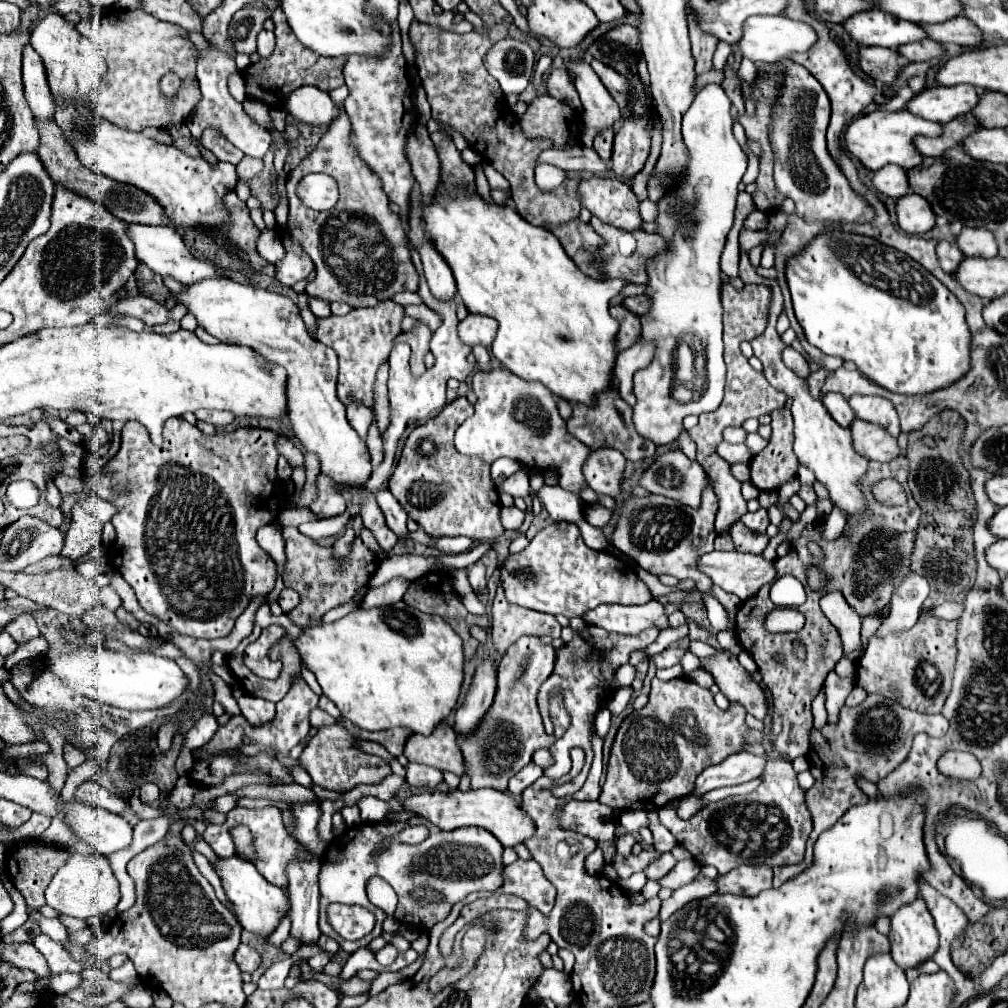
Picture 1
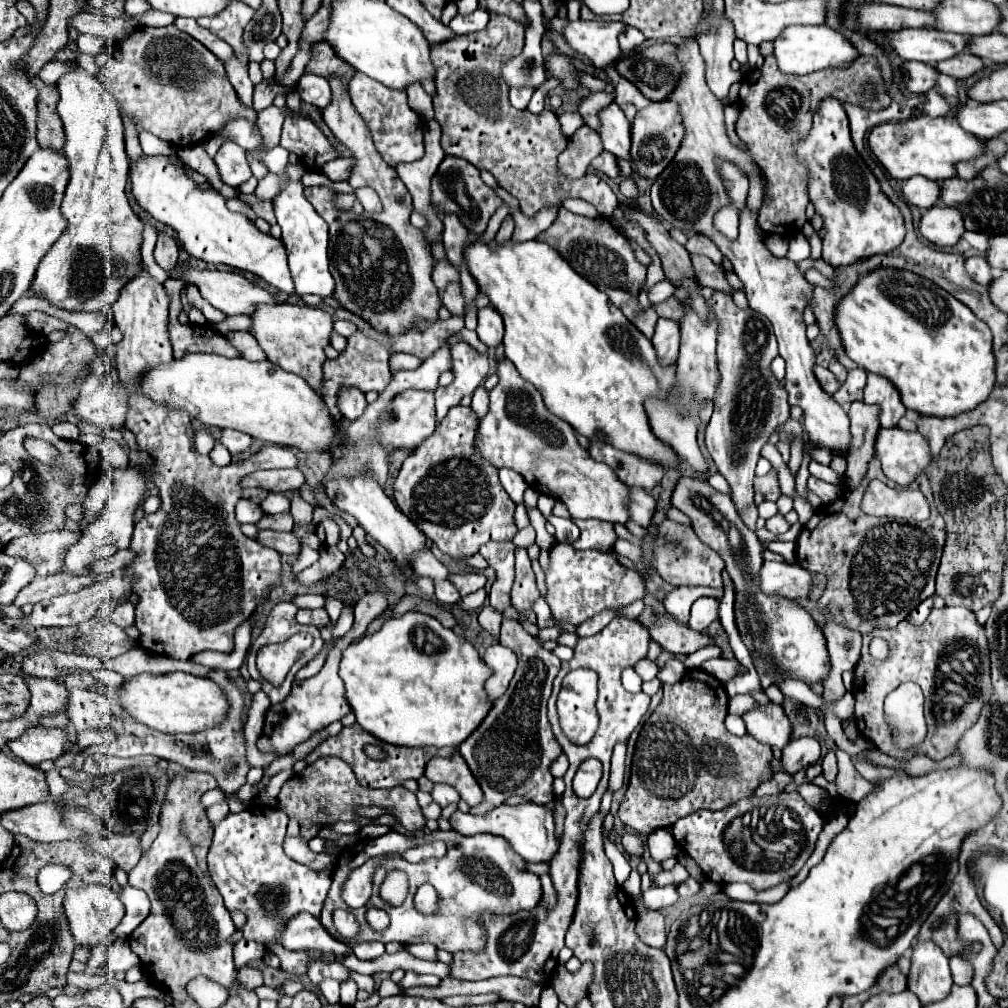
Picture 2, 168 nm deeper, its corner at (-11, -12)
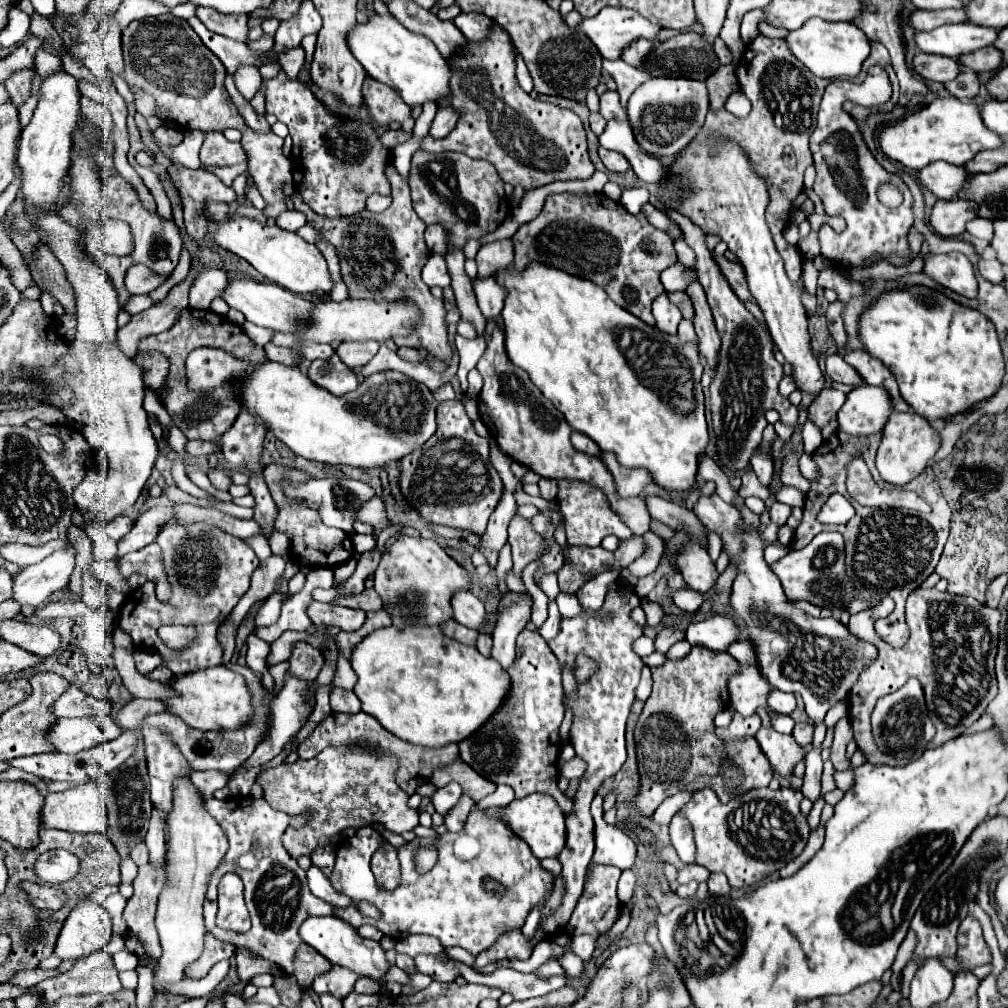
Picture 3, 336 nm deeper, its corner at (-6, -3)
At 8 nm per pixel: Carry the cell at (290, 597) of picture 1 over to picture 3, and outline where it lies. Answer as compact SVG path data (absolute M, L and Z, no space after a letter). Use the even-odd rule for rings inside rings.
M312 601L308 605L308 617L320 627L340 627L342 631L356 631L362 627L364 623L364 611L360 609L348 609L342 605L334 605L334 603L320 603L320 601Z

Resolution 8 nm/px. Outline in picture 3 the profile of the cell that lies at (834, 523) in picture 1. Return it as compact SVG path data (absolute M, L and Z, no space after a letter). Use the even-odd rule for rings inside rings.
M860 385L846 395L846 403L838 411L838 429L852 437L874 435L882 431L890 415L892 401L884 387Z

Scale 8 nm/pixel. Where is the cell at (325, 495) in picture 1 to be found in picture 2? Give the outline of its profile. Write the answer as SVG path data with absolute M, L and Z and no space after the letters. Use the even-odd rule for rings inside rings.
M323 520L317 526L317 538L319 538L323 548L335 546L339 542L339 526L337 526L337 522L335 520Z

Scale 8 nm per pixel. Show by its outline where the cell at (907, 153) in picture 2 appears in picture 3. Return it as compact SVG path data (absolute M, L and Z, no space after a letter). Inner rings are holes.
M956 97L936 99L930 105L922 107L920 111L912 113L910 117L900 119L898 123L884 125L880 129L878 143L888 159L900 163L908 171L918 171L938 159L952 165L964 165L976 153L984 149L996 149L1002 143L1000 135L984 127L978 111L980 111L978 105L964 103Z

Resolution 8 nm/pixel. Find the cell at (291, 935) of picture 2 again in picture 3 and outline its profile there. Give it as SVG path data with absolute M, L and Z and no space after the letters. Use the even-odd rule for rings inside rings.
M308 917L300 925L300 939L304 943L308 943L310 947L314 947L318 953L322 953L330 963L336 963L342 967L352 967L352 971L356 971L358 975L366 975L370 979L380 981L384 977L384 973L388 971L388 961L386 961L386 955L384 955L380 943L370 941L370 939L360 939L360 935L356 935L356 929L348 923L344 923L342 919Z

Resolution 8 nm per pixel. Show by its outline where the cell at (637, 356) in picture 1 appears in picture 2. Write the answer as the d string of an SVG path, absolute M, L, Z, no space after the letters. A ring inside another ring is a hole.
M659 318L655 326L655 334L651 338L657 354L661 356L661 364L671 364L679 354L679 322L669 318Z

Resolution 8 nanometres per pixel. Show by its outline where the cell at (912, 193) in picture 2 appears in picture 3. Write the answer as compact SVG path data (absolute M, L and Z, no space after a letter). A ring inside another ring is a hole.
M934 161L916 173L920 185L934 193L938 199L954 199L956 191L968 183L968 171L958 165Z

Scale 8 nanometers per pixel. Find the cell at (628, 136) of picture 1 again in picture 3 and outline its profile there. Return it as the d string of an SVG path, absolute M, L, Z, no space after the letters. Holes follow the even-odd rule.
M654 77L632 93L626 111L636 143L642 151L652 157L672 157L680 153L704 125L708 111L708 91L702 81Z

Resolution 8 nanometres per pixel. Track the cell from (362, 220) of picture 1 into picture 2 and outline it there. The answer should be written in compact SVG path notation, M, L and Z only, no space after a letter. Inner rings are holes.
M335 76L329 78L329 86L333 98L331 104L321 112L329 130L353 152L355 164L351 170L349 184L353 188L375 188L383 202L383 212L363 212L359 216L351 212L339 212L331 202L337 192L327 186L305 188L305 198L329 224L329 262L331 274L337 282L333 298L343 308L369 322L371 328L375 328L379 334L399 336L409 332L409 328L413 328L413 324L421 320L437 320L441 300L431 280L435 260L433 256L429 256L429 244L425 244L425 234L413 228L413 224L409 222L409 216L413 212L409 190L405 188L405 184L401 184L401 178L397 176L395 168L385 164L385 160L375 150L367 124L361 120L361 114L353 108L353 102L349 100L347 80Z

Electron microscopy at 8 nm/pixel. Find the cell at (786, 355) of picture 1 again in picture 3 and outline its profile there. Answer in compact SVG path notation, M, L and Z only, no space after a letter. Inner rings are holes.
M838 353L826 357L826 377L828 377L830 381L854 385L854 387L864 383L864 381L860 379L860 375L856 375L856 371L852 371L852 367L850 367Z

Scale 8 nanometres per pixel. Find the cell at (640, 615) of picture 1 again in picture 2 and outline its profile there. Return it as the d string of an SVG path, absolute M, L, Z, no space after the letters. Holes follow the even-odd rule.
M661 616L659 624L647 628L651 638L671 654L693 654L705 646L715 646L715 638L703 632L693 632L689 626L679 624L671 616Z

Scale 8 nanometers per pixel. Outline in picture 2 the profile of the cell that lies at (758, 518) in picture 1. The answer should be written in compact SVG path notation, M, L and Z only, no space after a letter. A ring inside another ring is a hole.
M777 514L777 516L773 516L773 518L769 518L767 520L767 530L771 530L773 534L785 534L787 530L789 530L791 526L787 524L787 520L781 516L781 514Z

